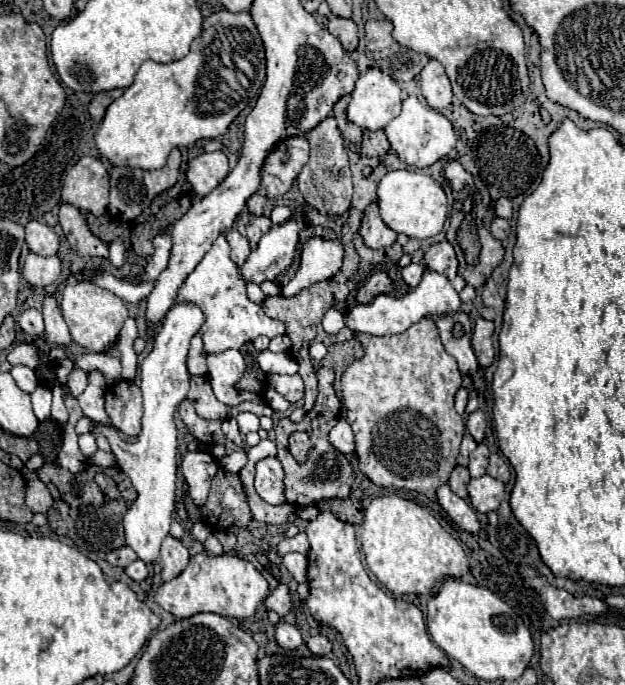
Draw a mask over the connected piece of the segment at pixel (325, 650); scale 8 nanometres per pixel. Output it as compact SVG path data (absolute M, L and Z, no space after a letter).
M315 635L315 637L311 637L311 639L307 641L307 647L311 649L313 655L329 655L331 649L333 649L331 641L329 641L325 635Z

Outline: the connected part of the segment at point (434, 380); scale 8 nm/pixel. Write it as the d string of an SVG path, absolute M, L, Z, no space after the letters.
M423 317L399 335L375 337L357 333L355 337L363 345L363 357L345 369L341 389L343 405L347 407L347 423L351 425L357 441L359 469L379 487L409 489L435 501L437 487L447 483L453 467L457 465L459 445L465 435L465 421L453 405L455 393L463 383L457 361L445 353L431 317Z

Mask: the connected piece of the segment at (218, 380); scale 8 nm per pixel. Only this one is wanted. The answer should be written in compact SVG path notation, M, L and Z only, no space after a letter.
M227 349L221 353L209 353L207 365L213 393L221 403L239 405L243 401L251 401L257 397L255 393L239 393L235 389L237 381L241 379L241 371L245 371L245 361L239 351Z

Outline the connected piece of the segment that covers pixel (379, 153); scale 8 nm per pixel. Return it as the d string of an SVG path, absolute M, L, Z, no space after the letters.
M363 131L361 155L363 157L383 157L389 151L389 141L383 131Z

